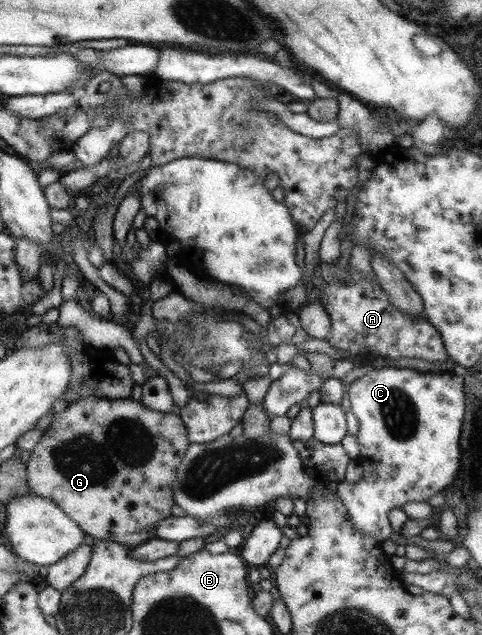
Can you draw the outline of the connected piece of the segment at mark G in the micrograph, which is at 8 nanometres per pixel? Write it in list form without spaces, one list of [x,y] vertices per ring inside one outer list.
[[[89,395],[63,408],[44,430],[25,463],[30,490],[57,503],[94,539],[117,541],[133,549],[155,538],[157,523],[171,516],[170,509],[175,504],[171,485],[190,445],[183,419],[172,412],[149,409],[131,398],[109,400]]]

